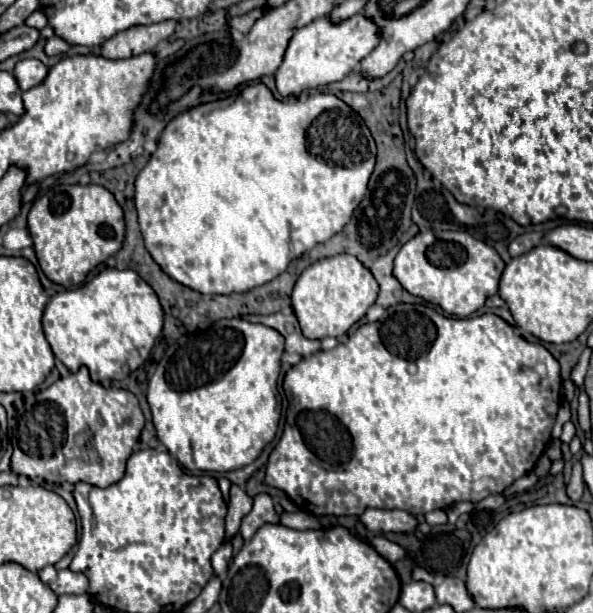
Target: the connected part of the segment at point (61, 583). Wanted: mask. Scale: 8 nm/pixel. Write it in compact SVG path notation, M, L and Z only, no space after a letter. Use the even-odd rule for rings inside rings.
M58 570L58 578L50 582L50 588L60 594L86 594L88 592L88 578L82 572L72 570Z

